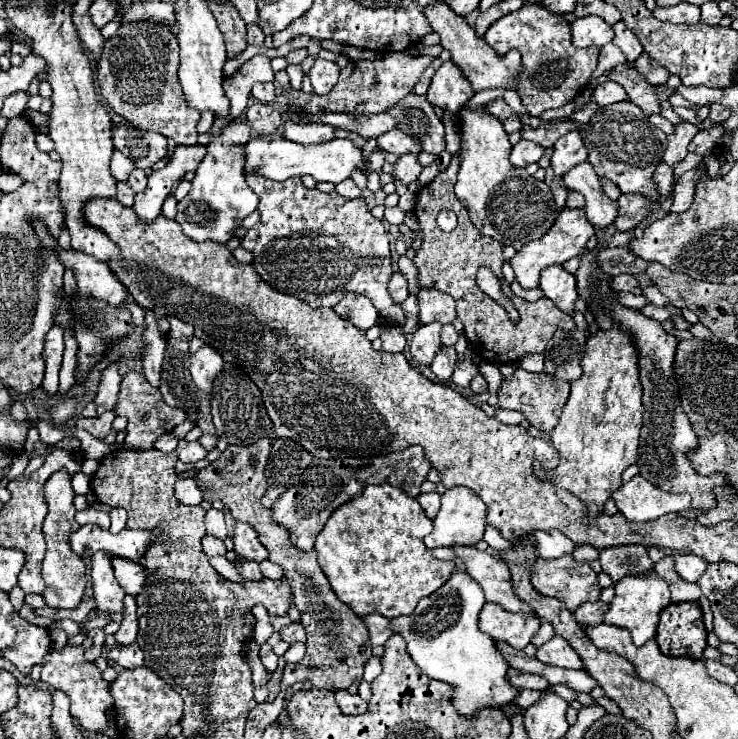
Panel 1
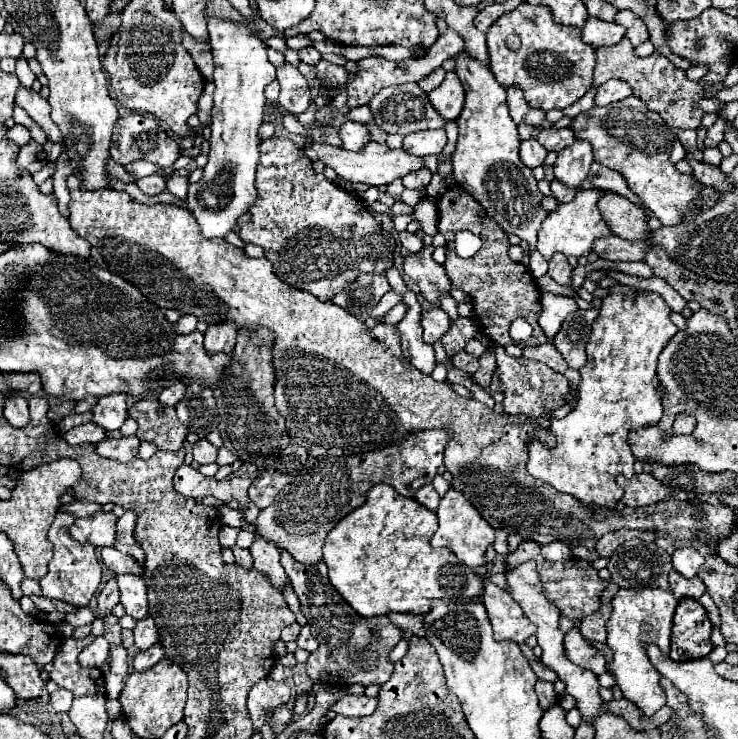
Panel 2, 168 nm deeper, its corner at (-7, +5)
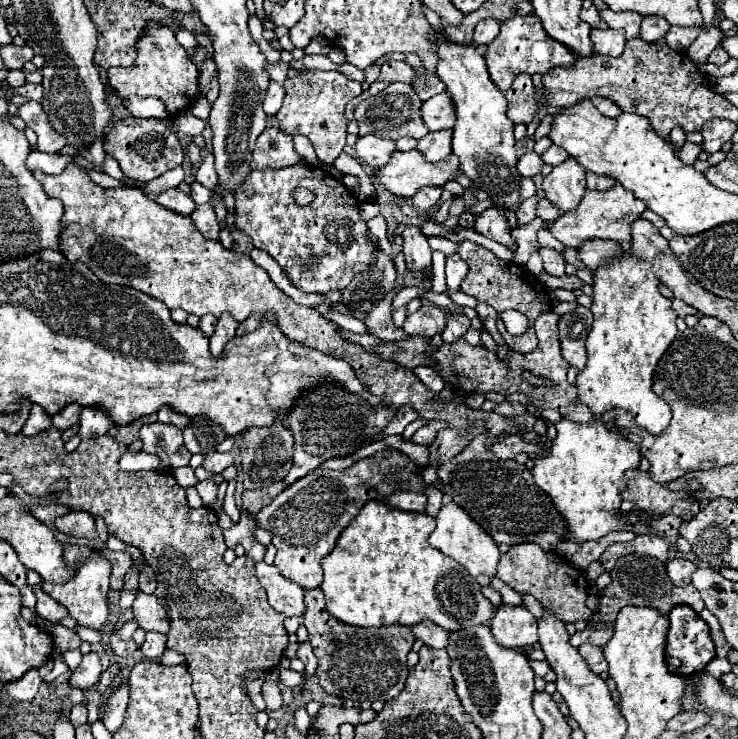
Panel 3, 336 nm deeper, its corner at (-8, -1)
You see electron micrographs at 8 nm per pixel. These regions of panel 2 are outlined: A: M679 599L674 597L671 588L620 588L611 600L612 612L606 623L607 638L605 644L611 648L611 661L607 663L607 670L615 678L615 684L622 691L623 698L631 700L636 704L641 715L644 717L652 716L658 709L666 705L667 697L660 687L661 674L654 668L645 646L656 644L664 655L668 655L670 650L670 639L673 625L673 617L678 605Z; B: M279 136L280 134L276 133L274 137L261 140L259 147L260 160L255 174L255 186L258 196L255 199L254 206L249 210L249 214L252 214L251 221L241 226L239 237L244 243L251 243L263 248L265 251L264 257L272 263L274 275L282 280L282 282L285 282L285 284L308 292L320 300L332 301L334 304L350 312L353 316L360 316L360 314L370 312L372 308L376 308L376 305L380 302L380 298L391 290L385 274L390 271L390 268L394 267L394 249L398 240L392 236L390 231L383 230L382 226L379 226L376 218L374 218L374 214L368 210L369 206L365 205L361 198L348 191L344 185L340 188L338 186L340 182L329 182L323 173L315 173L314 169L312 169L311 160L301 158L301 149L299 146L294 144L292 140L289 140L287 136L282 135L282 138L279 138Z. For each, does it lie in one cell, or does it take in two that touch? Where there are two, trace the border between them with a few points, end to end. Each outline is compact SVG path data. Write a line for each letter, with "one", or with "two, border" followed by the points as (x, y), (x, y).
A: one
B: two, border (385, 275), (374, 273), (360, 275), (330, 300)

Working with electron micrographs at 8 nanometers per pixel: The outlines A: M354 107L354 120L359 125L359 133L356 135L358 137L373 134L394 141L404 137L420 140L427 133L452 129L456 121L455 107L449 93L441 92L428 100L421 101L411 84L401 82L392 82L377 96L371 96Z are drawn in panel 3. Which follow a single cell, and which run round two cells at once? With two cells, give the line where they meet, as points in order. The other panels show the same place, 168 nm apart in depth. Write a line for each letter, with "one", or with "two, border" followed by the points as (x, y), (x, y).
A: two, border (422, 101), (420, 103), (419, 115), (429, 132)

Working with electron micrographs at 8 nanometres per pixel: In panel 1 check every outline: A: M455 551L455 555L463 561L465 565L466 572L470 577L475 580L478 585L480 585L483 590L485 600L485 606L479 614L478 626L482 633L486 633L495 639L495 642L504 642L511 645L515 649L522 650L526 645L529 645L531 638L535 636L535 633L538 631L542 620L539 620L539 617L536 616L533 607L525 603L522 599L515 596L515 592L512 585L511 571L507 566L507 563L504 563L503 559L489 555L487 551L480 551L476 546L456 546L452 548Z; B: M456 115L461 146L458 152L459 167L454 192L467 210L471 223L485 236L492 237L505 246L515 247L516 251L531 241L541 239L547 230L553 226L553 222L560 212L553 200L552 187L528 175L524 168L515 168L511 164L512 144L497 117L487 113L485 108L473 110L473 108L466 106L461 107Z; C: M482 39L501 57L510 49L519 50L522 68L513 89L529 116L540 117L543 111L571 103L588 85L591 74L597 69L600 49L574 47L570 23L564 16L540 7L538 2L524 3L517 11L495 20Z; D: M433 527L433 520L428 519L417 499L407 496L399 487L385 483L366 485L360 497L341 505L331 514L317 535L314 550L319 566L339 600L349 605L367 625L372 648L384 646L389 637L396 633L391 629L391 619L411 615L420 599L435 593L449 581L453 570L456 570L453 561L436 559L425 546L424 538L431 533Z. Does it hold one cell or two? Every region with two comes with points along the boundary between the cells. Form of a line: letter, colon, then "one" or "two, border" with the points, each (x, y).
A: two, border (487, 602), (496, 602), (505, 610), (534, 613)
B: one
C: one
D: two, border (362, 618), (377, 612), (390, 619)

